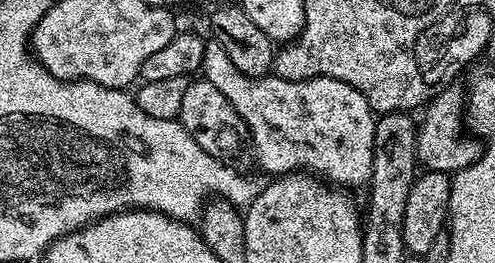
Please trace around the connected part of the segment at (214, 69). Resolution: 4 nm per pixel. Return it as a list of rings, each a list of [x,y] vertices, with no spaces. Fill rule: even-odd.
[[[214,40],[207,42],[201,74],[206,82],[217,88],[217,92],[221,92],[221,96],[225,96],[225,100],[229,100],[229,104],[233,104],[233,108],[237,108],[241,120],[247,125],[250,145],[255,145],[255,158],[267,176],[306,172],[339,188],[366,187],[370,183],[377,115],[371,109],[369,100],[365,100],[353,84],[325,77],[306,78],[300,82],[274,76],[250,78],[234,66],[225,48]]]

